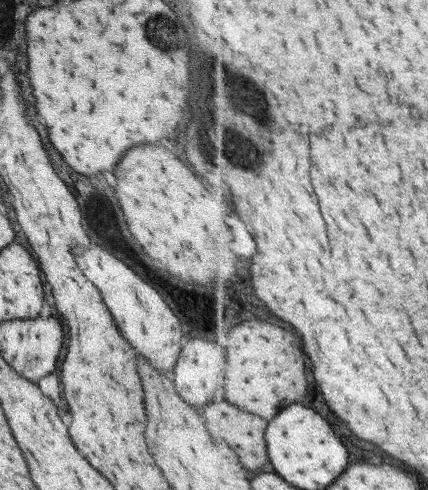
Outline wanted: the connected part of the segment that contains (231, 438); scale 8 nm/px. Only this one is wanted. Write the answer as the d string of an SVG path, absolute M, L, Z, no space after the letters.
M212 402L204 408L204 420L206 420L206 430L212 434L212 438L218 438L218 440L226 438L228 444L232 442L232 448L236 448L240 452L240 456L242 456L244 464L248 464L248 468L258 470L270 462L268 440L266 440L270 422L266 418L248 414L230 402Z

